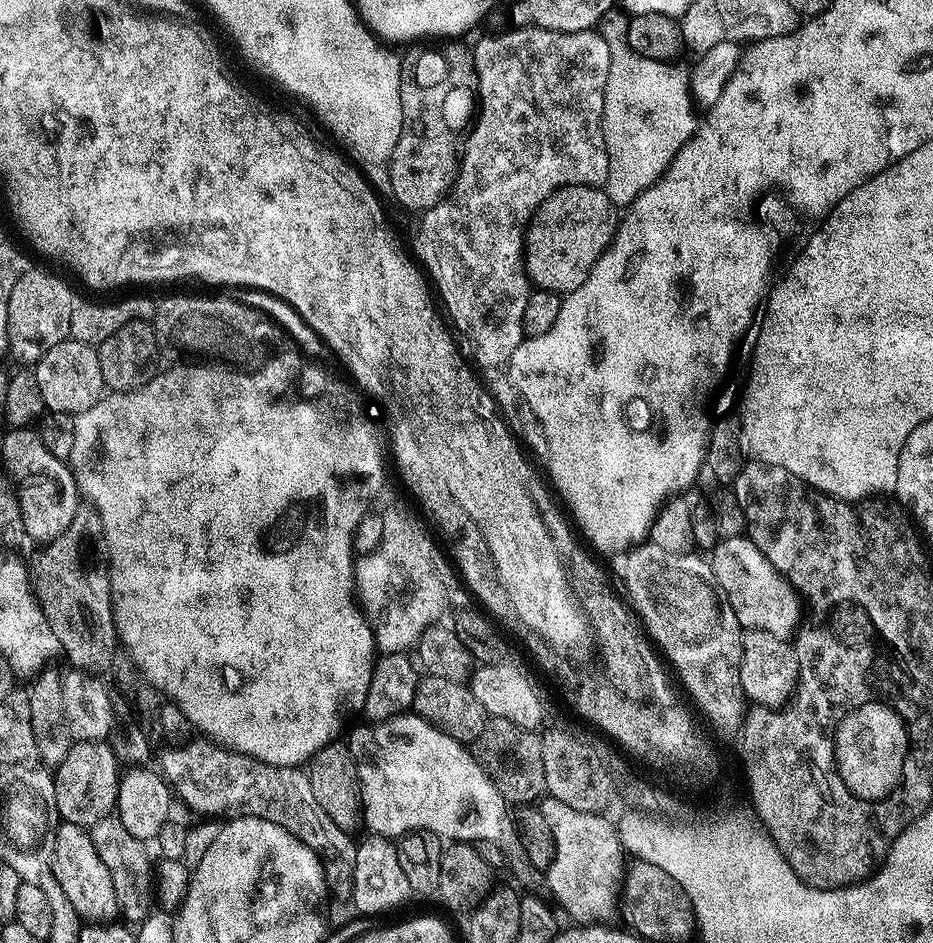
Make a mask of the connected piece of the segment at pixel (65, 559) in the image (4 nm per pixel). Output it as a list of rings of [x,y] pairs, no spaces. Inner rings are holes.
[[[80,507],[74,522],[39,551],[31,557],[28,578],[42,614],[50,622],[50,630],[58,637],[63,659],[68,659],[77,672],[107,673],[117,659],[118,637],[112,618],[112,583],[108,577],[104,531],[95,508]]]

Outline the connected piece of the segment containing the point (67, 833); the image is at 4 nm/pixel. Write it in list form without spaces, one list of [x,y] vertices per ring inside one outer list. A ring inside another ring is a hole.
[[[61,823],[56,829],[52,869],[58,878],[58,886],[62,886],[66,898],[70,898],[70,906],[74,906],[81,921],[112,922],[117,919],[120,907],[114,898],[114,882],[110,882],[110,870],[106,870],[102,858],[98,858],[98,850],[94,850],[89,829]]]

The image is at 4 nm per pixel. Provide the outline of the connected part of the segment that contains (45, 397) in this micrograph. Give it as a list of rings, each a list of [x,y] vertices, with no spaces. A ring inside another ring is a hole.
[[[74,339],[58,342],[34,366],[38,390],[42,390],[42,402],[48,412],[65,412],[76,417],[78,413],[90,410],[105,395],[100,353],[91,344]]]

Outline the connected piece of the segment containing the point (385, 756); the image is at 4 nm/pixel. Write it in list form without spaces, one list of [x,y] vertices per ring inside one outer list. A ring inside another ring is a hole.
[[[405,714],[389,720],[360,722],[346,737],[346,743],[356,763],[356,773],[360,779],[362,822],[366,828],[368,826],[369,833],[399,838],[415,830],[433,832],[448,842],[485,840],[504,852],[504,859],[509,865],[525,863],[520,833],[516,830],[508,801],[502,798],[475,755],[460,741],[450,738],[450,734],[438,730],[420,716]]]

